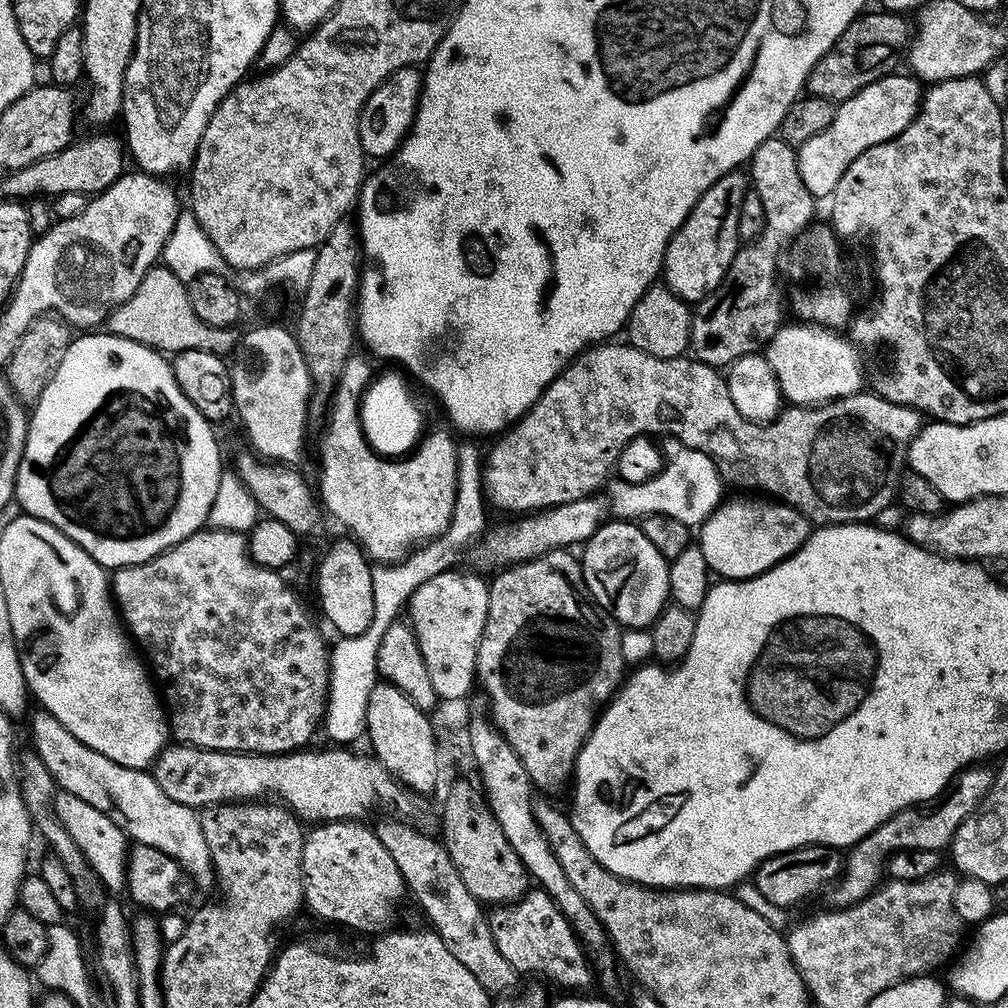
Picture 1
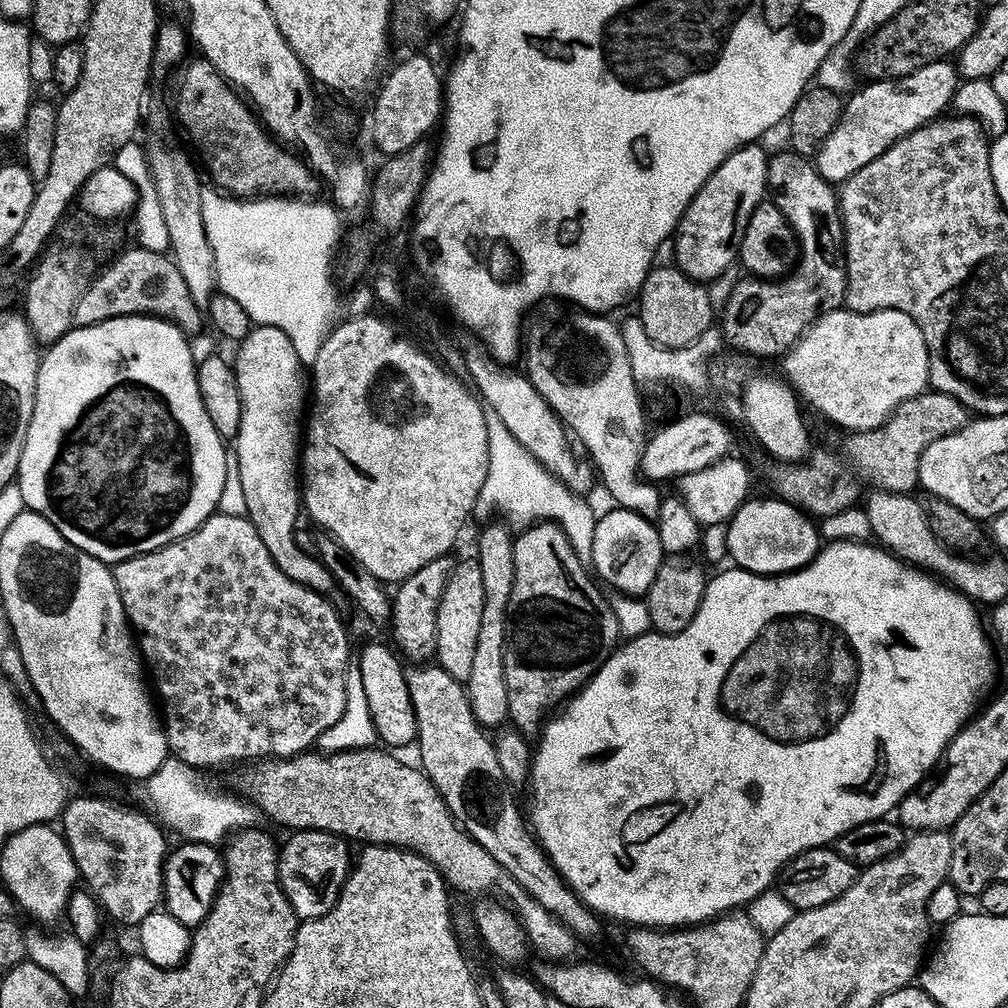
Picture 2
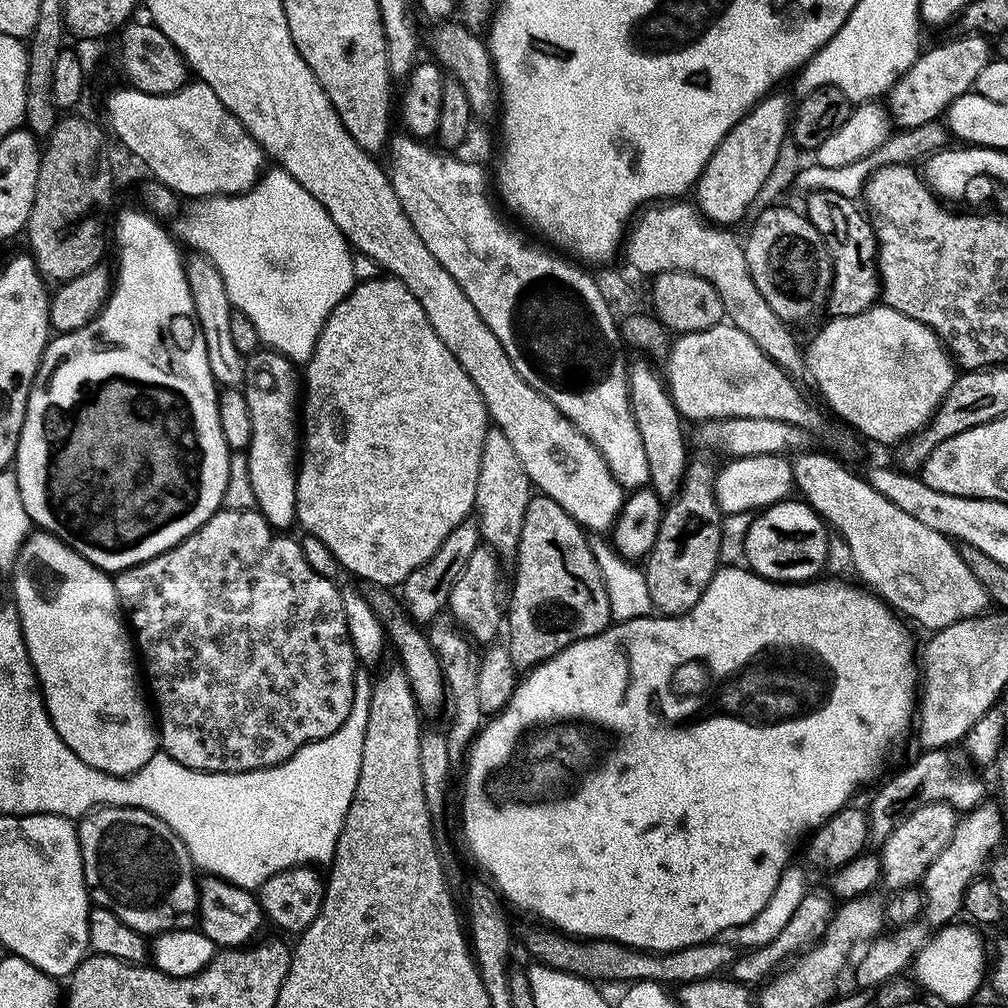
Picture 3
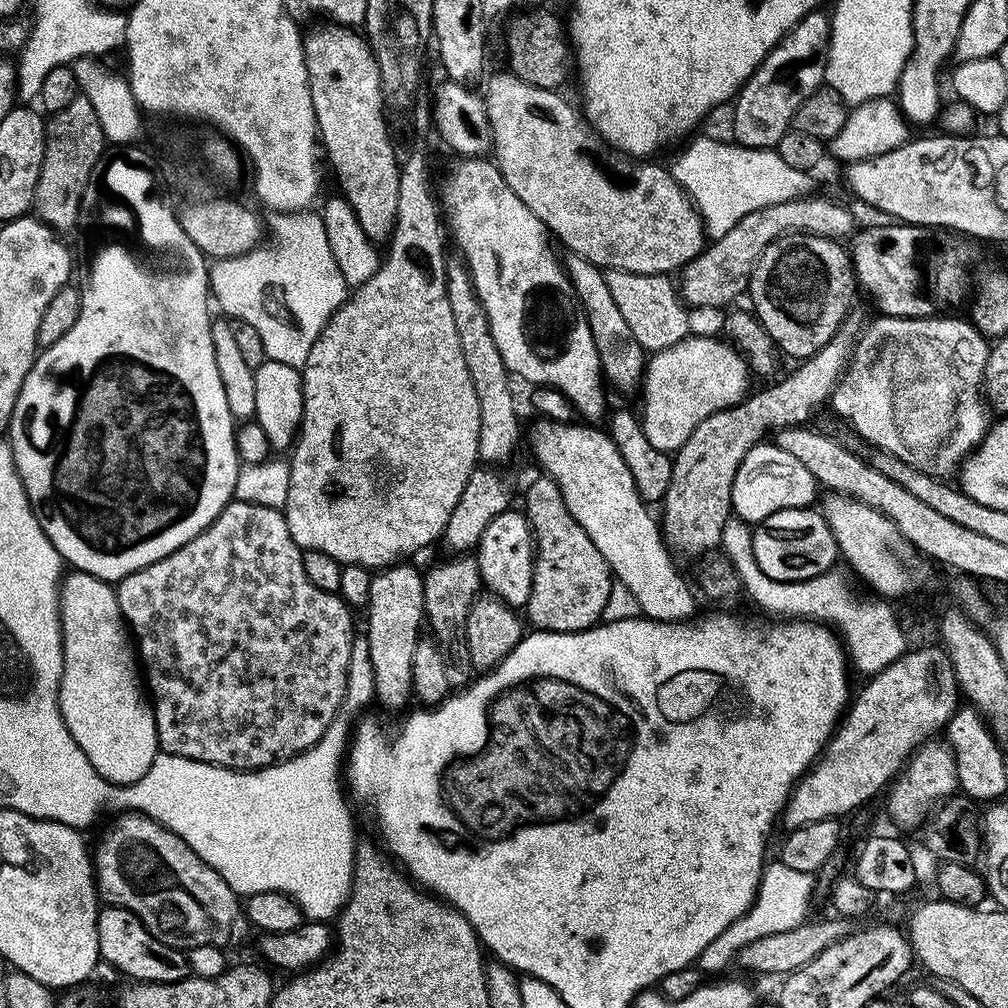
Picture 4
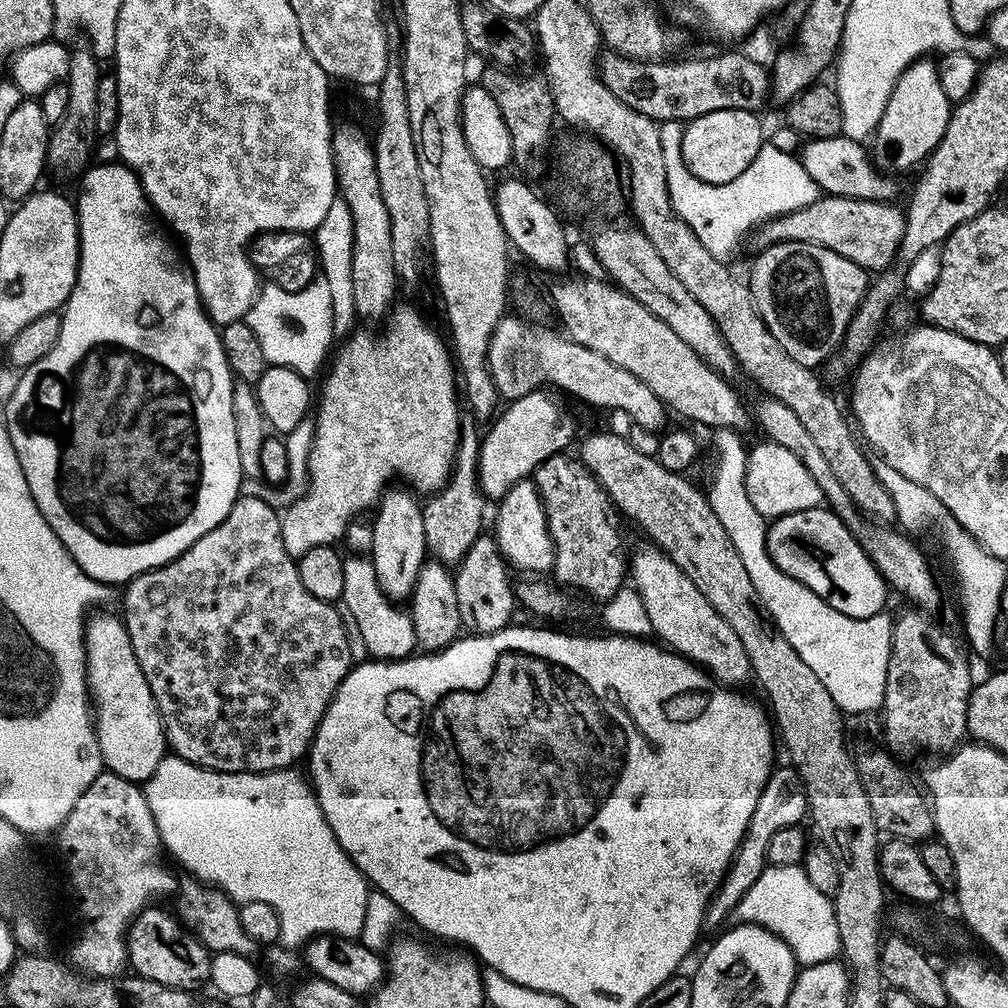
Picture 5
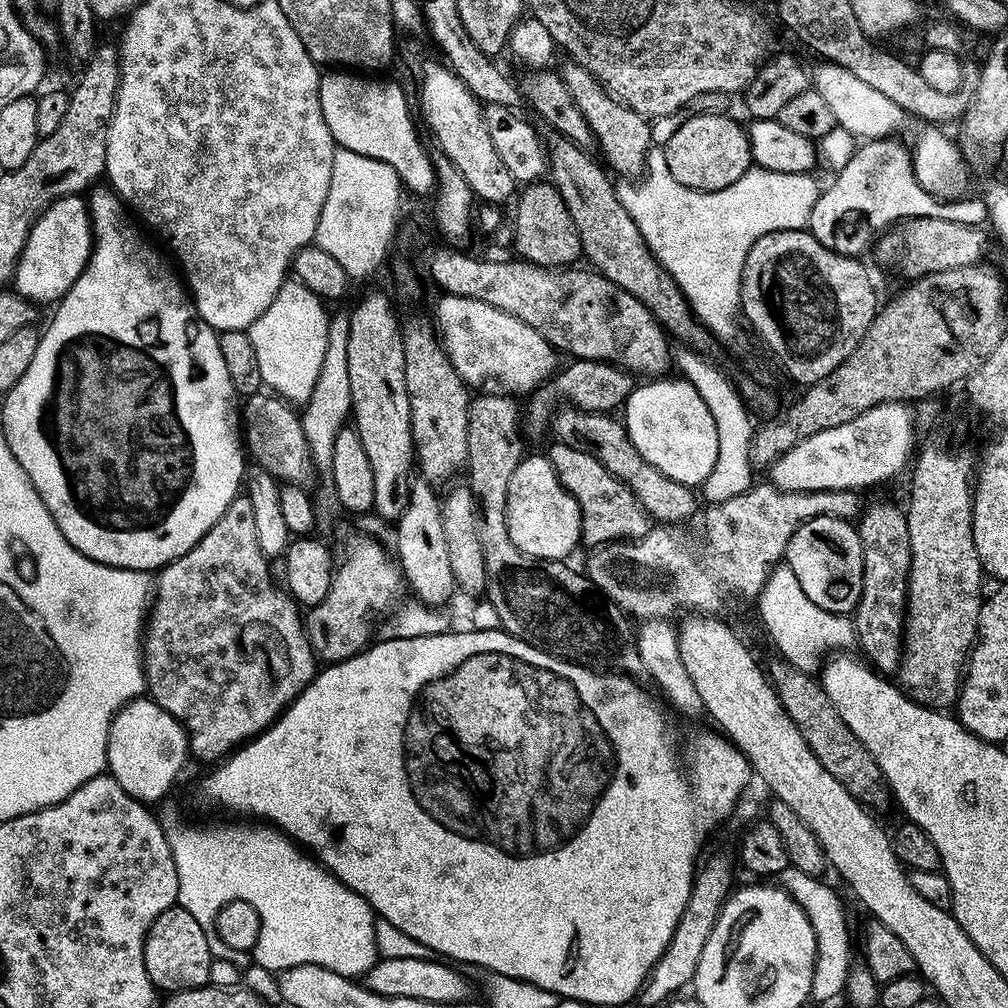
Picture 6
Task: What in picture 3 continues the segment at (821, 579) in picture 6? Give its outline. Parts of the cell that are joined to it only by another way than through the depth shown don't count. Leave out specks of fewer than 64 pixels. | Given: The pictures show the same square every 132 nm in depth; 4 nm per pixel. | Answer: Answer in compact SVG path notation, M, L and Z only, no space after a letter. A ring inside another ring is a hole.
M792 499L769 504L751 517L752 525L744 536L744 556L747 567L757 576L777 582L812 582L825 571L830 532L810 505L803 499Z

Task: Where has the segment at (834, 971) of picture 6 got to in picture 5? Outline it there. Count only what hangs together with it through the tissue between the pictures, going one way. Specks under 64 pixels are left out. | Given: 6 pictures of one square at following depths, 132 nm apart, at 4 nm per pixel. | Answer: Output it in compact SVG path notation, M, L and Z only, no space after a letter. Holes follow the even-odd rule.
M773 864L765 868L758 882L754 882L754 886L746 890L742 902L738 902L734 916L739 923L757 924L782 938L795 954L797 965L806 968L818 966L841 955L833 897L822 894L822 890L816 889L810 883L810 878L806 878L801 865Z

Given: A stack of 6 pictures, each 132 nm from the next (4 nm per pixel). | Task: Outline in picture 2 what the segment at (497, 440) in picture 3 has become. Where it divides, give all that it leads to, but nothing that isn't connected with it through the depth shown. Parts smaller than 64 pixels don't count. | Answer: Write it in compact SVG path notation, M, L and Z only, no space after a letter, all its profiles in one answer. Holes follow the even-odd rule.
M488 522L480 532L474 559L482 570L482 622L478 625L478 643L474 645L474 667L466 682L470 710L485 730L496 730L508 720L506 698L506 670L504 669L504 635L508 629L508 603L510 590L514 590L514 532L507 523Z

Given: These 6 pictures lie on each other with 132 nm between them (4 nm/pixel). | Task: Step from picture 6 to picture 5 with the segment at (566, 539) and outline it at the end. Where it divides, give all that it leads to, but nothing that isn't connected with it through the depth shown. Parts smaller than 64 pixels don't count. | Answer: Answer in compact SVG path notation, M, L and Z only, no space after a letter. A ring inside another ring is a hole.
M531 479L519 480L498 502L496 512L496 545L505 561L520 574L548 574L552 571L552 539L548 533L548 519L544 504Z

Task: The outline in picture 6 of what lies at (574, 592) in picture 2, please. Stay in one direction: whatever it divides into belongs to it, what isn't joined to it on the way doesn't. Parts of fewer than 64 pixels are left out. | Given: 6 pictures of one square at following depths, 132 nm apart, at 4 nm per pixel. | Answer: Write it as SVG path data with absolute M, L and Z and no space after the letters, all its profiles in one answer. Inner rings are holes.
M549 443L546 449L548 460L554 466L560 483L575 498L580 507L582 526L580 535L583 543L588 546L611 544L621 540L637 540L648 533L650 517L648 511L641 506L638 498L624 485L598 458L581 448L565 444Z

